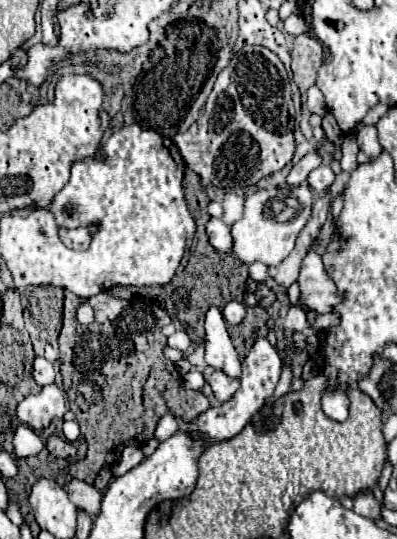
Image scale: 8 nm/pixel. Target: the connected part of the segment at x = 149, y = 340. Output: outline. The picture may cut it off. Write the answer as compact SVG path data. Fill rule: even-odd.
M64 290L64 326L60 330L60 374L62 374L62 380L64 380L62 386L64 386L64 392L68 396L70 410L76 414L76 422L80 424L82 436L86 438L86 444L88 444L88 454L84 458L84 464L82 462L72 464L70 466L70 476L92 484L96 474L104 466L116 464L116 460L120 458L122 448L142 446L144 442L154 438L156 422L164 414L172 412L180 420L188 422L196 414L204 412L210 404L208 404L206 396L178 396L178 392L182 390L180 374L178 374L176 366L162 354L162 348L166 346L166 336L162 334L162 326L170 324L170 316L156 302L138 300L132 306L132 300L120 300L120 298L110 296L108 292L100 292L100 294L96 294L88 300L88 304L96 312L96 322L90 324L90 326L80 326L76 322L78 304L80 304L78 296L72 294L70 290ZM80 376L92 376L92 380L96 380L100 384L100 390L102 390L102 396L104 396L104 400L100 404L88 404L80 394L76 394L76 384L80 382ZM128 394L142 394L142 410L140 410L138 404L136 406L128 404ZM190 400L192 400L192 408L190 408L192 412L188 416L186 414L186 410L188 410L186 402L190 402Z

